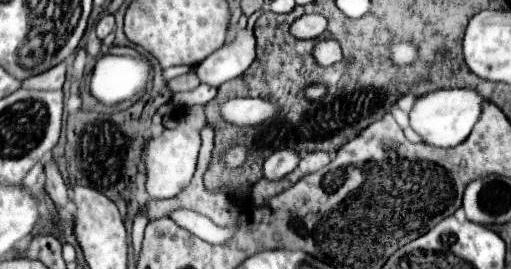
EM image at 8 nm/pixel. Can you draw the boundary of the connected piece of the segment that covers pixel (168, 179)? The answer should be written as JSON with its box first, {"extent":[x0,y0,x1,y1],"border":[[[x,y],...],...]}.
{"extent":[146,107,204,199],"border":[[[188,107],[178,115],[178,127],[166,129],[160,137],[150,139],[146,155],[146,191],[154,199],[176,197],[184,191],[194,175],[196,159],[200,151],[200,125],[204,125],[204,107]]]}

